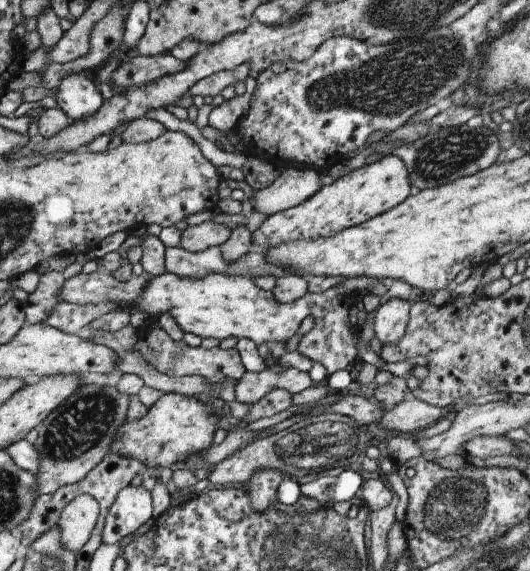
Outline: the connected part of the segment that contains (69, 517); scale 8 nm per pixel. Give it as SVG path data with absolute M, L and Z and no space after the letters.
M90 494L74 498L63 508L58 520L60 544L68 551L76 552L87 544L95 530L100 504Z

